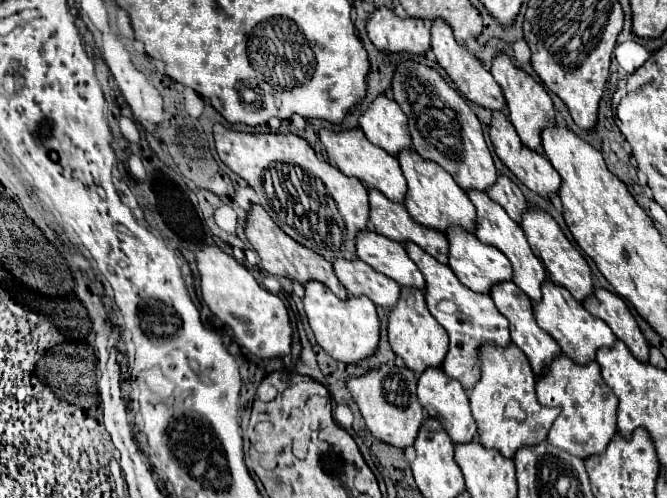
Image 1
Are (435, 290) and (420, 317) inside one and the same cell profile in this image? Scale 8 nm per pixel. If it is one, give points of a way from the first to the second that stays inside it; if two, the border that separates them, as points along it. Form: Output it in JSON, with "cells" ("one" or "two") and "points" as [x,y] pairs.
{"cells":"two","points":[[423,291],[430,314],[444,327],[449,336],[449,350],[441,367]]}

